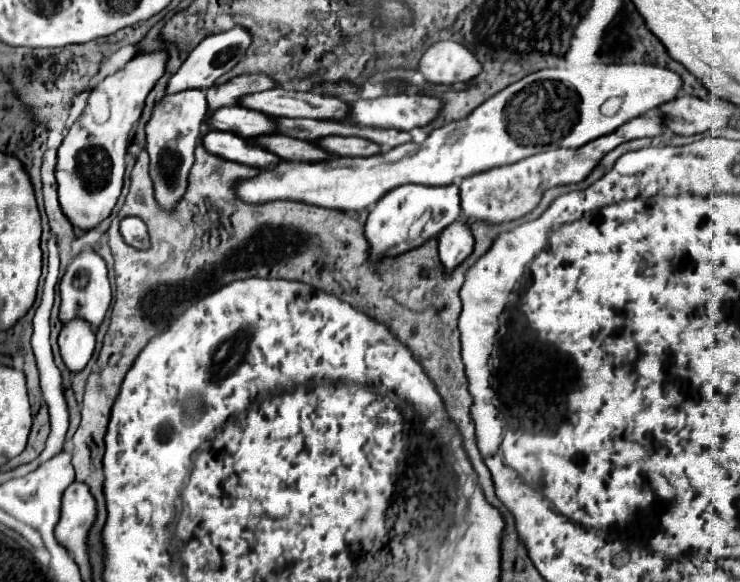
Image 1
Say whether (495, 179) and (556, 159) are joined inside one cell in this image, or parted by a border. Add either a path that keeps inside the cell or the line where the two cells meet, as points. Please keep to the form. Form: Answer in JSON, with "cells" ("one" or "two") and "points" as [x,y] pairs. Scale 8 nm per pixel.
{"cells":"one","points":[[522,166]]}

